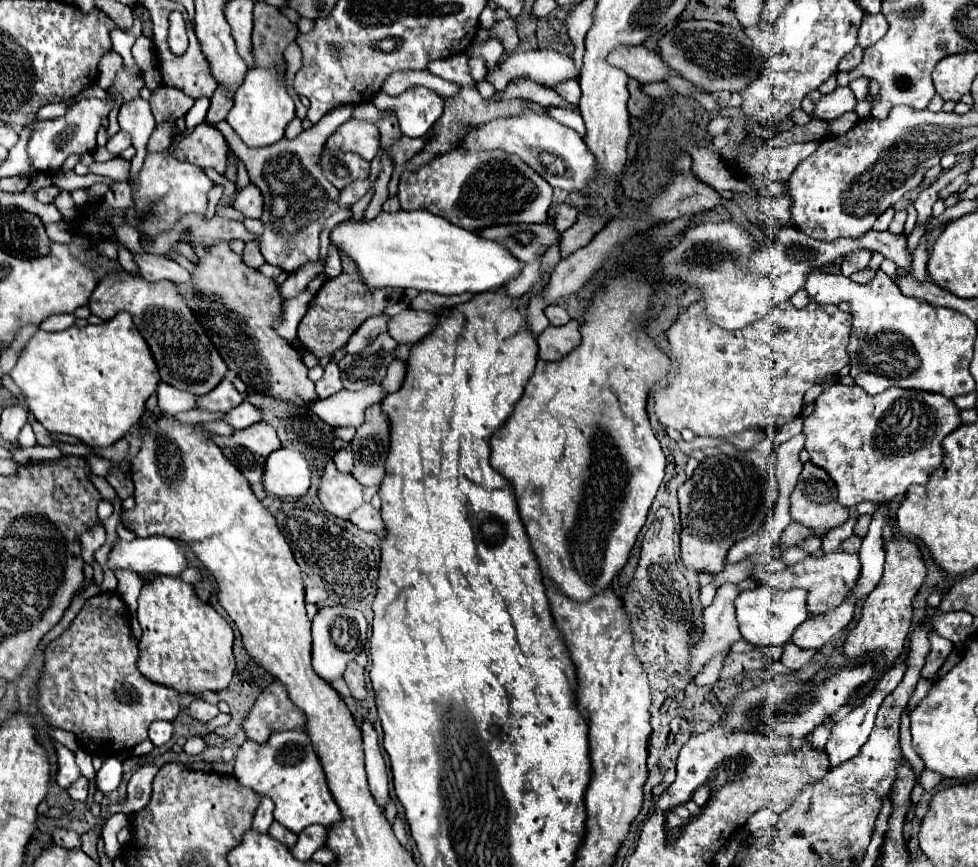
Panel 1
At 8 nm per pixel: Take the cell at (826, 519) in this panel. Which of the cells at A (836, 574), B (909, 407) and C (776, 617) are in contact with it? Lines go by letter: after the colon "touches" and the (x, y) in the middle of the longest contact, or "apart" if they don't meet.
A: apart
B: touches (833, 482)
C: apart

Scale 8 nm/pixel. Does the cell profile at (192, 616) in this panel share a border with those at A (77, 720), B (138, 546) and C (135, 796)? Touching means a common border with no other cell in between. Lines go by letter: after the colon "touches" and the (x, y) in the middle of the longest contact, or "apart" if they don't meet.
A: touches (147, 677)
B: touches (165, 574)
C: apart

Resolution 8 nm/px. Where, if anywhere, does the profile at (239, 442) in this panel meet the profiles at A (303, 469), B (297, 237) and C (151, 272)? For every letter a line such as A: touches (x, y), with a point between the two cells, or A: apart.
A: touches (266, 460)
B: apart
C: apart

